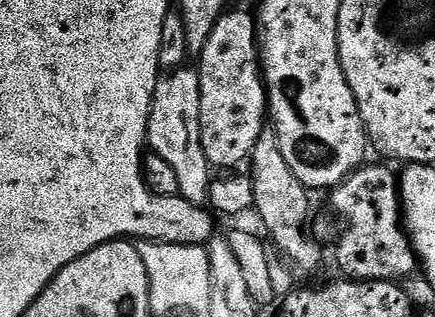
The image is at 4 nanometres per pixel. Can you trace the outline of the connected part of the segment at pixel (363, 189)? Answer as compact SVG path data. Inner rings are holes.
M362 165L348 179L333 186L328 194L330 207L345 224L337 241L337 265L350 281L400 282L414 276L419 269L417 252L403 224L399 177L385 165Z

